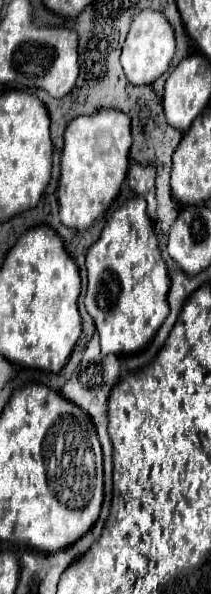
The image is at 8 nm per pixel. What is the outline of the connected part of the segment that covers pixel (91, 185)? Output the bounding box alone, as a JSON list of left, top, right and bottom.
[58,109,132,229]

